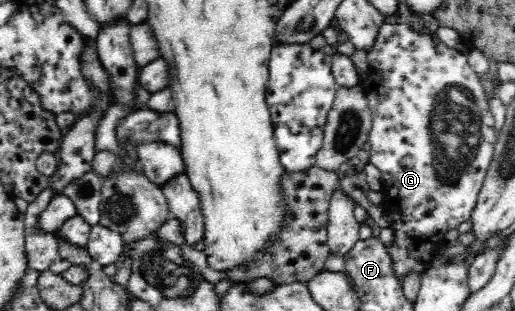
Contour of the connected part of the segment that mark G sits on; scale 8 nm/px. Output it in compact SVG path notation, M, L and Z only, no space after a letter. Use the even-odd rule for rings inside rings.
M384 23L374 48L368 52L368 64L367 77L372 79L374 90L365 94L371 110L372 126L363 149L370 153L369 163L381 172L384 203L391 224L395 227L392 231L394 240L386 245L386 251L392 259L394 275L404 286L404 279L410 273L416 273L421 278L421 274L430 267L441 267L459 259L458 256L444 255L437 246L445 244L445 233L471 220L493 160L496 142L494 117L490 113L481 78L468 65L465 52L448 48L435 33L420 34L406 24ZM406 238L411 239L412 245L404 246Z

